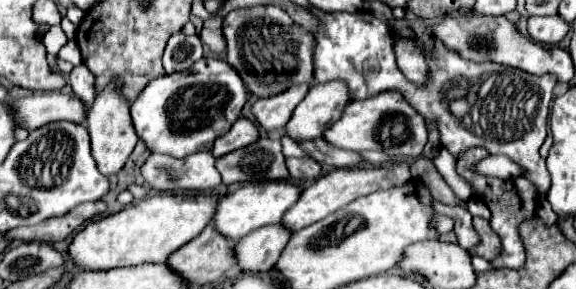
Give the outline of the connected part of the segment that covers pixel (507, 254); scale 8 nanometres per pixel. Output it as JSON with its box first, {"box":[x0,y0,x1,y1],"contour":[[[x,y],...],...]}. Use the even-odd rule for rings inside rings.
{"box":[457,147,535,269],"contour":[[[477,147],[477,149],[471,149],[467,153],[463,153],[459,159],[457,159],[457,171],[461,177],[465,177],[473,189],[475,189],[475,195],[485,201],[485,205],[493,211],[491,213],[491,227],[495,229],[495,233],[501,237],[501,253],[499,257],[491,259],[491,265],[493,267],[511,267],[511,269],[519,269],[523,263],[525,263],[525,249],[523,249],[523,243],[519,239],[519,223],[525,221],[527,217],[533,217],[535,215],[535,187],[523,179],[523,177],[517,177],[513,181],[503,181],[503,179],[495,179],[495,177],[481,177],[477,173],[471,171],[471,165],[477,163],[479,159],[487,157],[487,151]]]}

